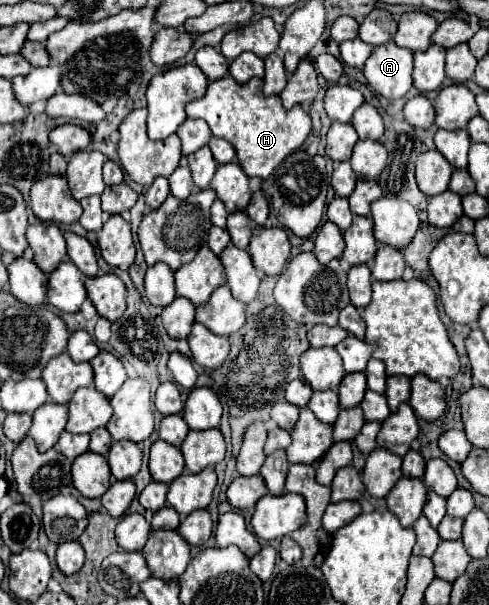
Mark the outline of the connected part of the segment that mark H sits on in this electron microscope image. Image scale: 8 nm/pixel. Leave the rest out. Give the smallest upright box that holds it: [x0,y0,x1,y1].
[187,76,313,178]

